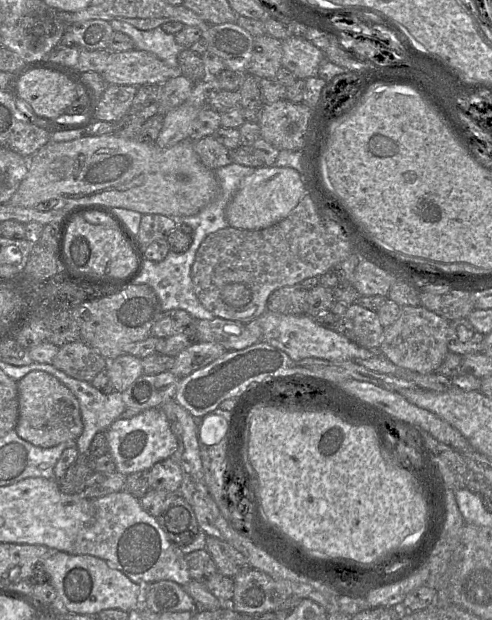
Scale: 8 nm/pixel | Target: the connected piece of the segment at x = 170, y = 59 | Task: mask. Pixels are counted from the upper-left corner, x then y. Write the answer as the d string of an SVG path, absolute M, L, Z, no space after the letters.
M112 20L110 24L114 31L129 36L135 49L153 53L171 68L178 68L178 55L182 48L176 43L173 34L166 33L161 27L148 31L139 30L119 20Z

